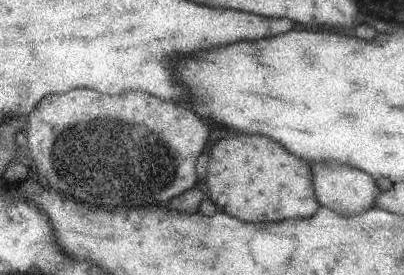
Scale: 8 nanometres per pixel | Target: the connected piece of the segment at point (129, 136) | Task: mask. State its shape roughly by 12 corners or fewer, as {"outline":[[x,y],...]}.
{"outline":[[77,87],[27,116],[39,182],[159,218],[195,184],[189,108]]}

